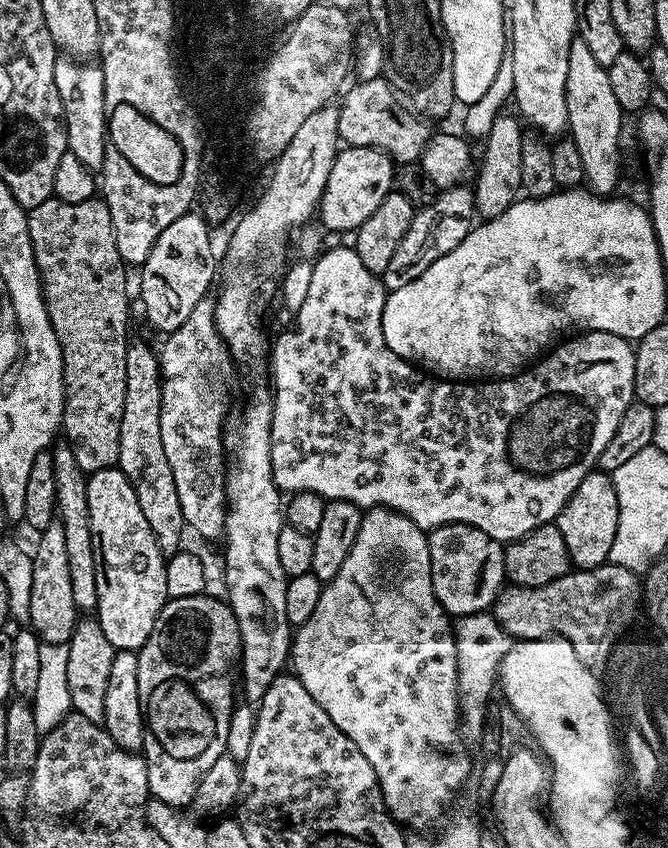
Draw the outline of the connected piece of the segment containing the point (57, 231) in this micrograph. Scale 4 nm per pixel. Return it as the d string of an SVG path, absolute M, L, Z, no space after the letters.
M55 198L42 202L38 206L27 209L28 229L34 246L34 258L40 271L40 285L44 291L44 305L50 318L50 326L54 326L54 334L62 350L62 366L64 367L64 422L63 439L74 450L74 459L86 474L115 468L120 462L120 435L122 434L122 414L126 406L126 354L130 347L128 340L128 276L124 260L118 254L118 246L114 242L114 222L110 222L110 210L102 198L93 198L86 202L62 202Z

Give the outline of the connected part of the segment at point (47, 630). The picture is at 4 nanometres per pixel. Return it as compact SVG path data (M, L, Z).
M59 519L50 522L44 532L39 533L36 550L31 553L33 577L30 591L30 618L28 624L31 631L46 644L67 644L74 634L74 626L78 619L78 609L74 602L74 594L70 587L70 565L66 555L65 531Z

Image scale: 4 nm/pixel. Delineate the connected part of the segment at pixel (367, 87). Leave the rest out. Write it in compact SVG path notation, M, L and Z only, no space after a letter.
M383 78L353 83L344 101L339 101L338 134L345 145L353 148L377 148L388 153L397 165L419 161L424 152L426 131L421 121L402 103L395 88Z

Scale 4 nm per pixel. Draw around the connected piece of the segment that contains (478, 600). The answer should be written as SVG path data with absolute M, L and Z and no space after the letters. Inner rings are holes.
M443 524L431 529L427 538L434 594L449 617L459 618L489 611L506 584L501 541L491 540L482 534L482 530L469 524Z

